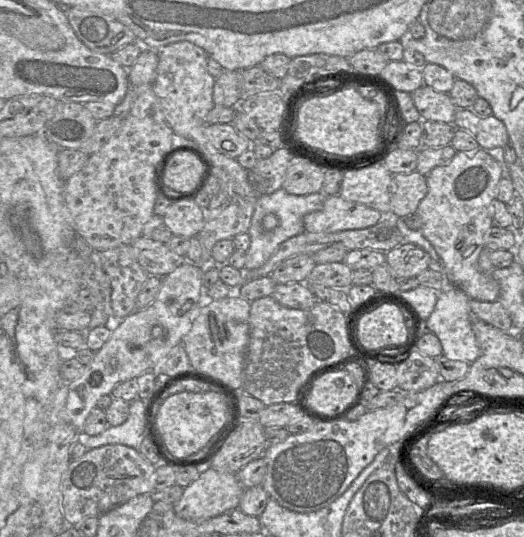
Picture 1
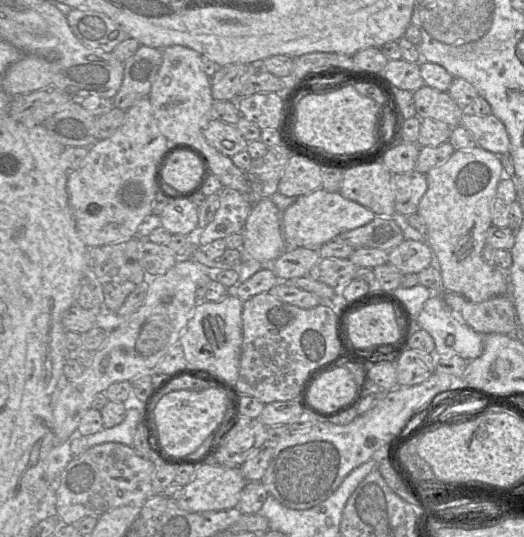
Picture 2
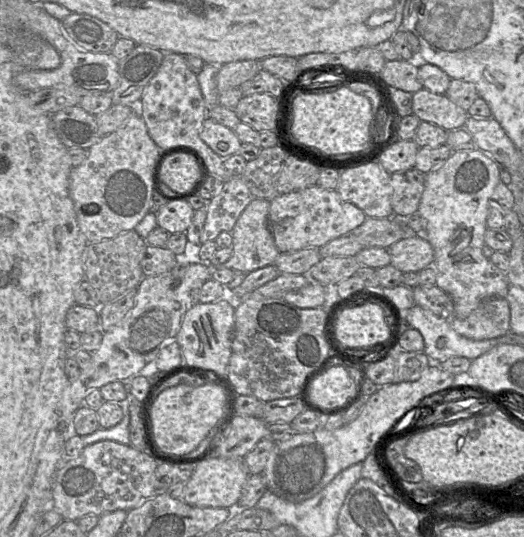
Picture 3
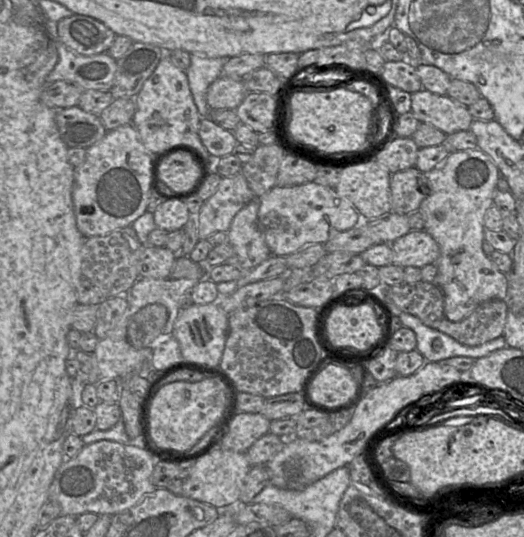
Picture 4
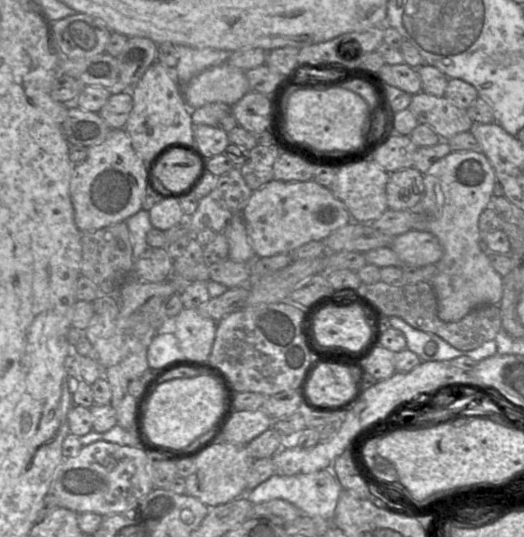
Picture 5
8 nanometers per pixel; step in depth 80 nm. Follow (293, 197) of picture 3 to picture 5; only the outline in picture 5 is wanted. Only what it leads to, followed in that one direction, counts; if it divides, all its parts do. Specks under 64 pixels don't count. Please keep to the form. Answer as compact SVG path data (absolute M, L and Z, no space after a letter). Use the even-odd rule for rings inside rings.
M271 180L252 192L243 209L249 243L256 257L292 253L311 241L324 241L332 232L352 222L344 203L329 187L308 181Z

